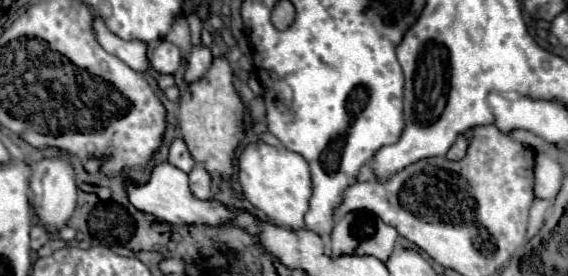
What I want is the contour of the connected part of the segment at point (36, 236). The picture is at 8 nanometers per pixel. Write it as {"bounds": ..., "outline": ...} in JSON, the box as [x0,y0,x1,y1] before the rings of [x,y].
{"bounds":[30,225,50,251],"outline":[[[34,225],[34,227],[32,227],[32,233],[30,233],[30,247],[32,247],[34,251],[38,251],[46,241],[50,241],[50,233],[48,233],[46,229]]]}

